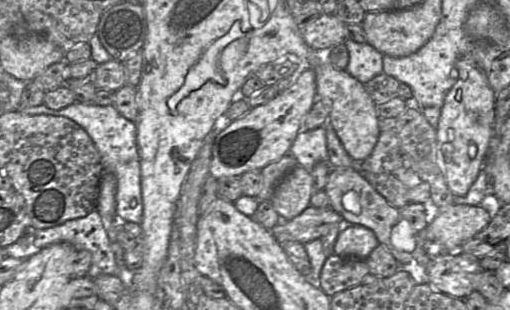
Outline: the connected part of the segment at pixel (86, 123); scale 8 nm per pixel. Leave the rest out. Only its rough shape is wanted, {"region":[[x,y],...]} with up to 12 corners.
{"region":[[114,105],[20,107],[80,125],[117,178],[116,219],[141,225],[137,126]]}

